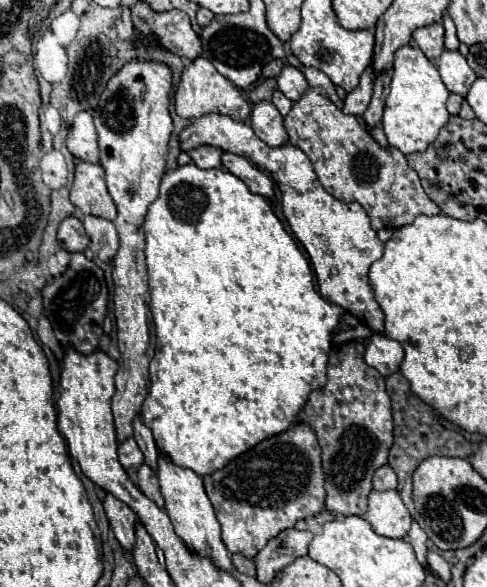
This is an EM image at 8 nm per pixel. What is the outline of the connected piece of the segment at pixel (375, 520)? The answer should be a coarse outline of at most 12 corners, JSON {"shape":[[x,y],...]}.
{"shape":[[371,490],[363,518],[405,538],[411,516],[395,490]]}

